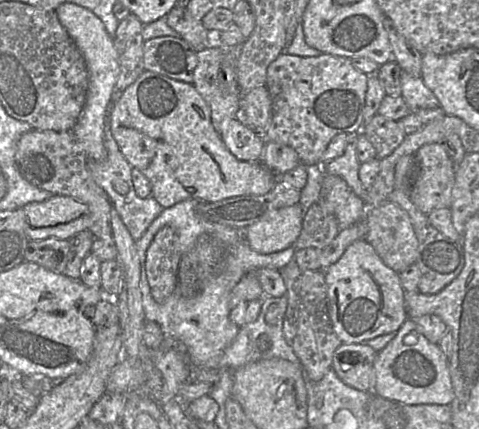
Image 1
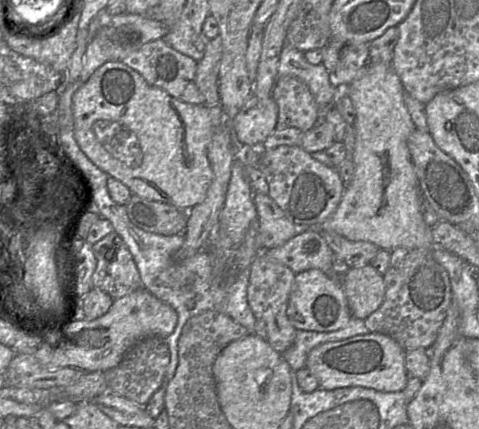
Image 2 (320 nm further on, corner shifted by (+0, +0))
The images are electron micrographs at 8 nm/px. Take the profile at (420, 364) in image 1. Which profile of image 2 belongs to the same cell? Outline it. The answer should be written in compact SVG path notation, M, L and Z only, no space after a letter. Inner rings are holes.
M380 333L358 335L314 347L307 356L307 368L318 380L319 390L364 387L380 392L401 392L408 380L404 349L391 337Z

